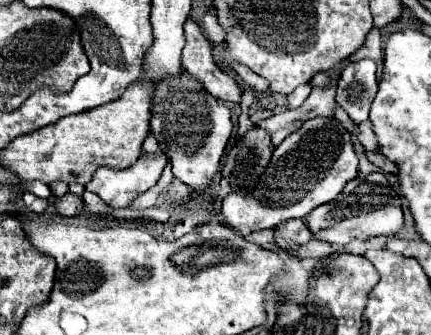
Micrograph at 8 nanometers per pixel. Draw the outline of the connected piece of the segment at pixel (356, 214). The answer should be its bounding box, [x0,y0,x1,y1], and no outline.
[307,172,403,246]

